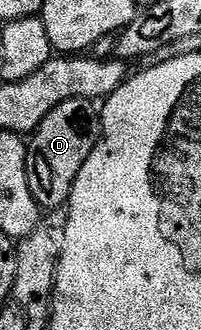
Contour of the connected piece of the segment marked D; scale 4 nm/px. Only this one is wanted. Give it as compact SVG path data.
M71 99L67 103L59 103L43 123L31 134L27 141L27 183L31 187L31 195L35 195L37 204L45 211L57 211L68 202L71 191L75 187L75 179L87 163L91 151L97 146L97 138L101 135L101 123L94 102L83 99Z

